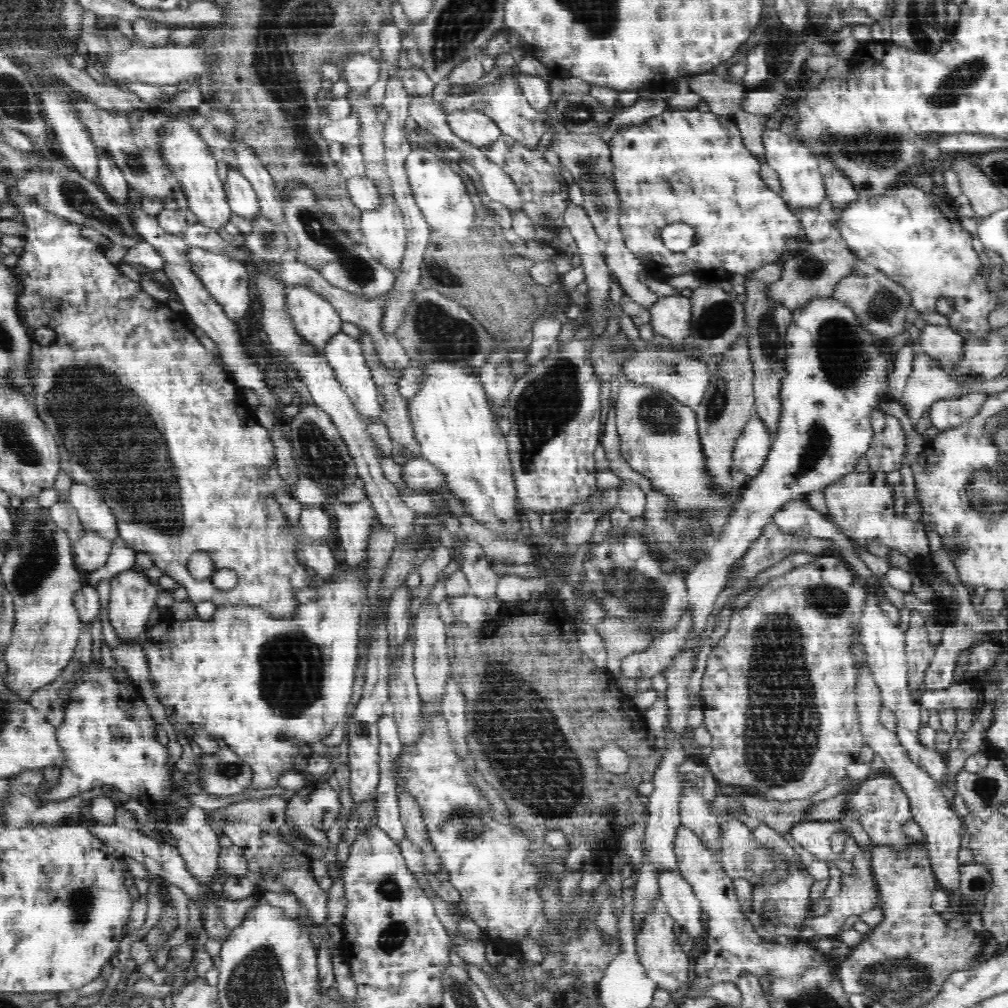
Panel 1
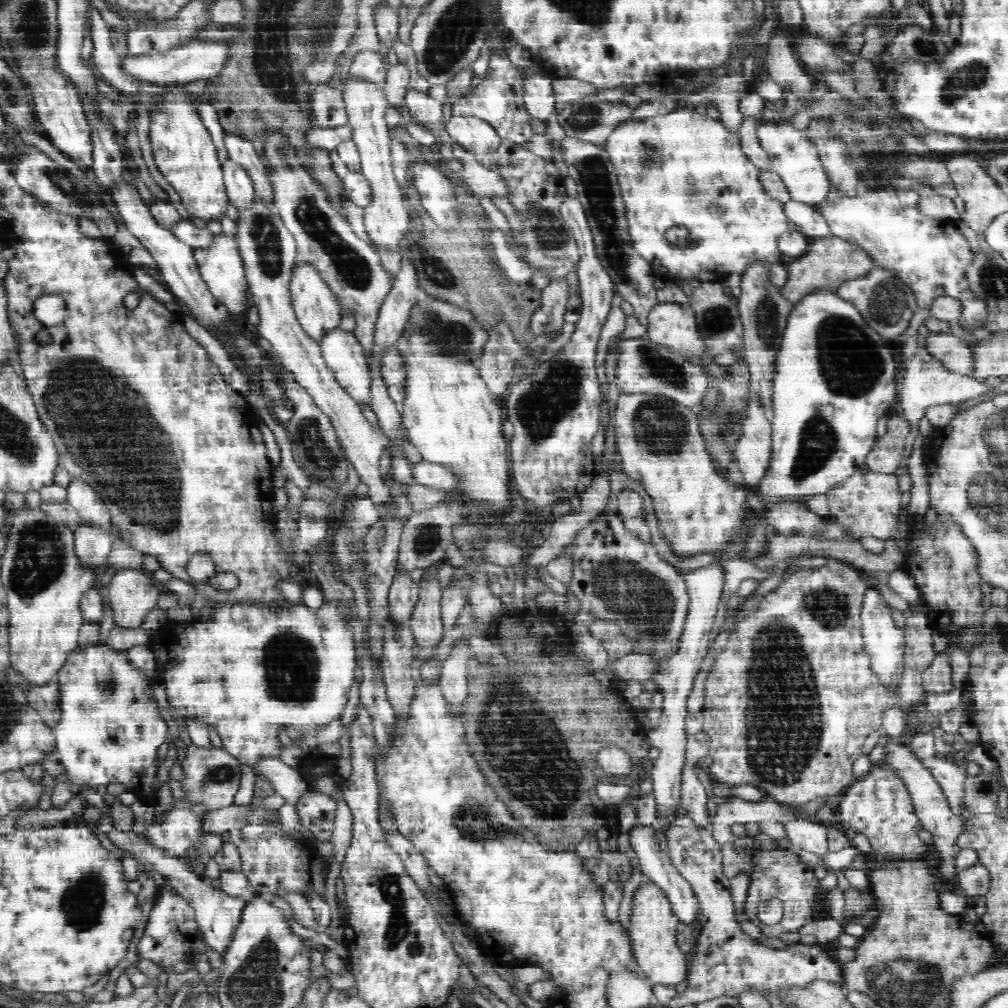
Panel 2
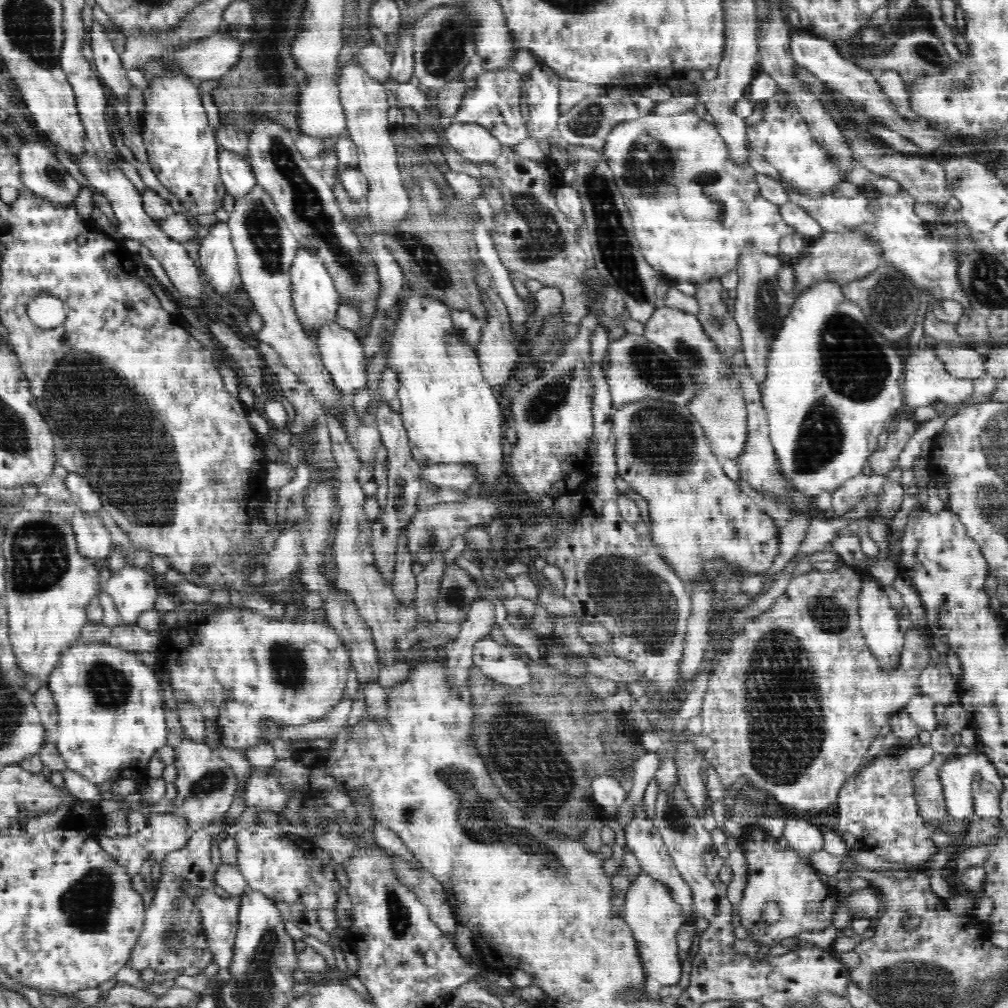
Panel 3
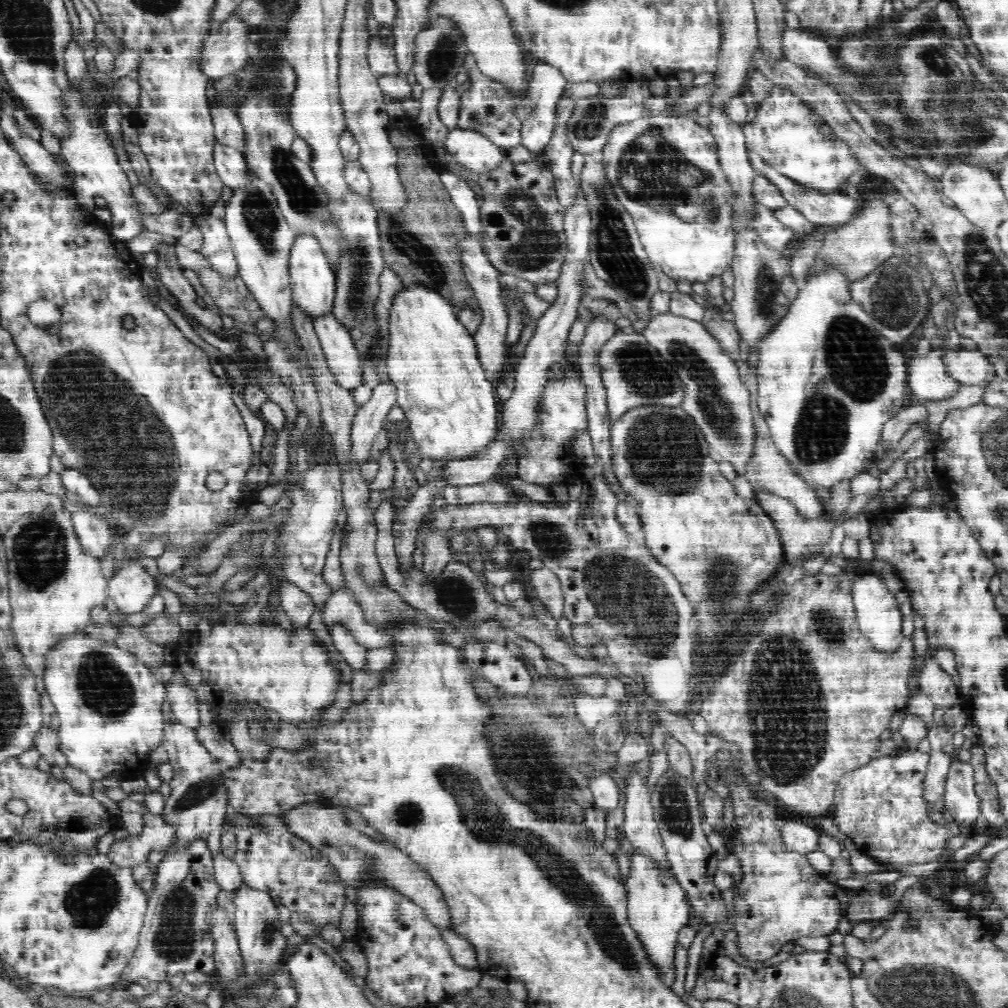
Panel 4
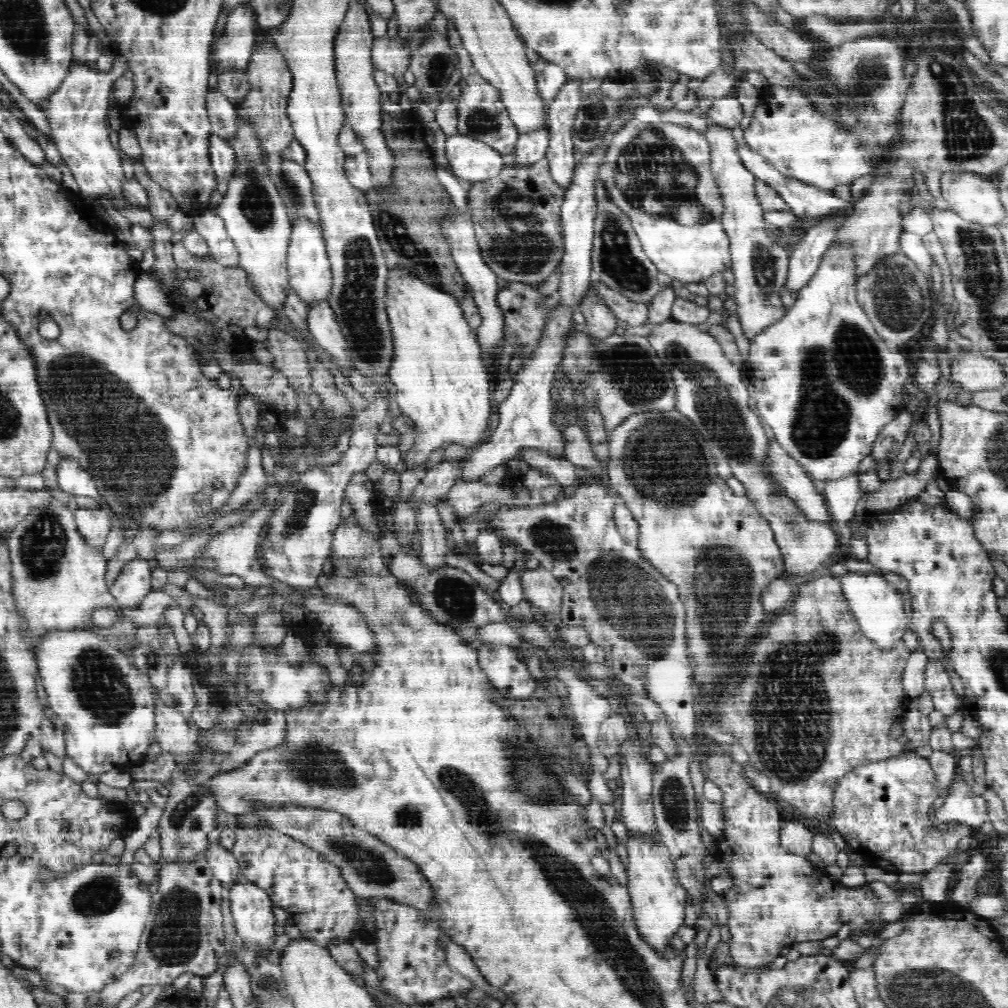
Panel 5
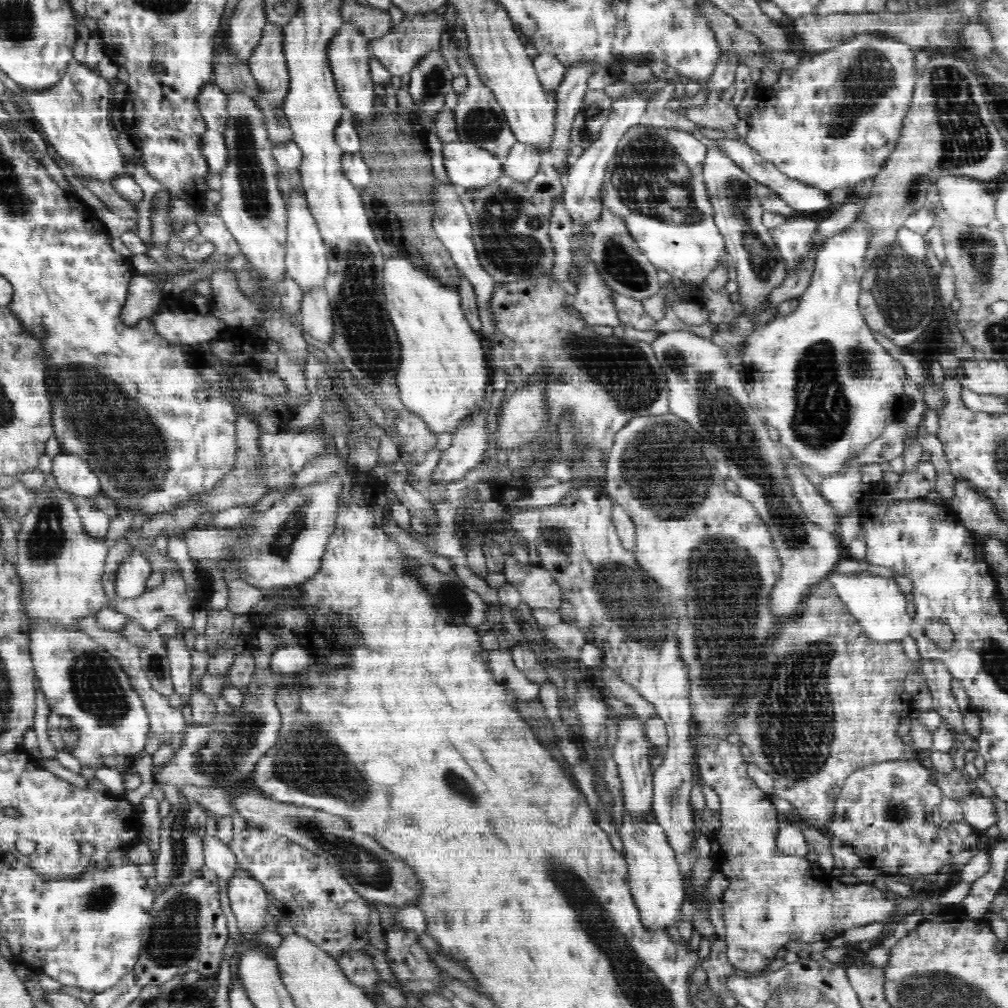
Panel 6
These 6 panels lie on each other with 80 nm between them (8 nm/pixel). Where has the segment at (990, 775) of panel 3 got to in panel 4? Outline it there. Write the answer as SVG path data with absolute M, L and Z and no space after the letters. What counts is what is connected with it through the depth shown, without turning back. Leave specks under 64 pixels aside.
M959 760L952 762L951 770L946 780L944 811L946 811L946 815L941 812L930 814L932 819L938 821L941 826L949 823L960 825L964 822L974 824L982 816L981 801L975 792L974 770L969 762L964 763Z

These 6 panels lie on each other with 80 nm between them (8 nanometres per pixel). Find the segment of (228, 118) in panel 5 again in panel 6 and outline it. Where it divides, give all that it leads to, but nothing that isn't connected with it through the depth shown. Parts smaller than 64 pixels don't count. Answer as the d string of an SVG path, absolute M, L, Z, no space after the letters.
M212 80L202 87L197 96L198 110L207 128L221 133L227 125L227 95Z

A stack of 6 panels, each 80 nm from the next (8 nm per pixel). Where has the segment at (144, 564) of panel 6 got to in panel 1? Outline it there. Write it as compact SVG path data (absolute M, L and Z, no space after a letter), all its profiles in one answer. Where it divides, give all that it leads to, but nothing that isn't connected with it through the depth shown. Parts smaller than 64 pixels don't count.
M133 569L114 576L110 581L109 621L114 627L119 640L122 640L122 644L140 644L142 635L147 629L148 616L154 610L154 606L157 605L156 600L158 600L160 586L154 585L153 581L143 573Z

